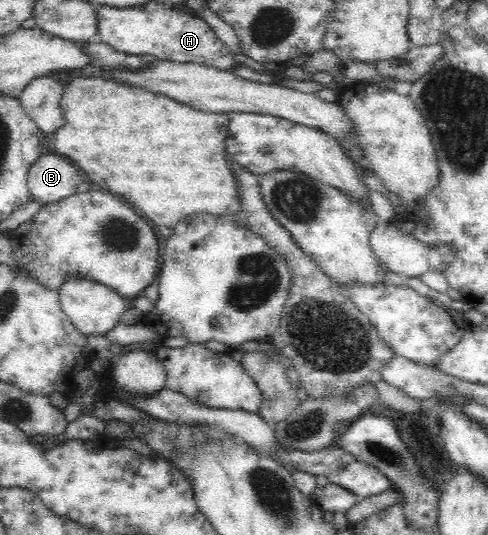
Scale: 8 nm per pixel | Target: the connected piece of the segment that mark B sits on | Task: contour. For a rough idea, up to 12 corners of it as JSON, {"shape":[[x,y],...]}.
{"shape":[[57,153],[30,167],[33,200],[52,204],[77,192],[80,171]]}

